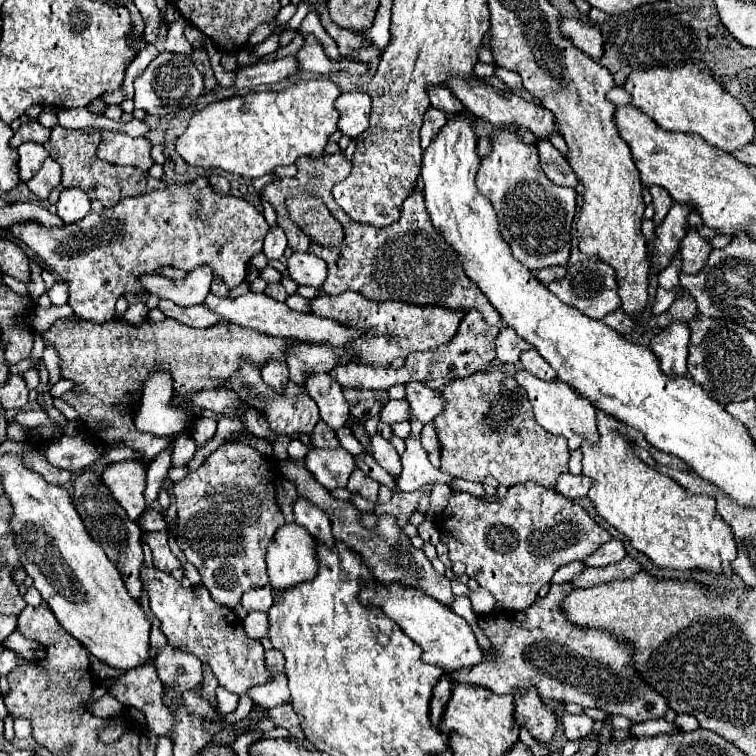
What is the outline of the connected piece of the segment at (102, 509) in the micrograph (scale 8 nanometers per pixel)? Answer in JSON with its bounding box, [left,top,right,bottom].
[71,470,143,598]

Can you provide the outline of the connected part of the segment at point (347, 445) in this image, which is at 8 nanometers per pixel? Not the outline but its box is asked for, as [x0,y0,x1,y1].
[335,426,365,454]

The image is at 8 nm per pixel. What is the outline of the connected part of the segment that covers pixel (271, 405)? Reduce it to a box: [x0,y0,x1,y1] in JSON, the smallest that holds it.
[231,362,319,438]

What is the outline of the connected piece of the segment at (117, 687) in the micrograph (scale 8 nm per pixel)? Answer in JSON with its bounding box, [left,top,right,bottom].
[109,662,173,736]

